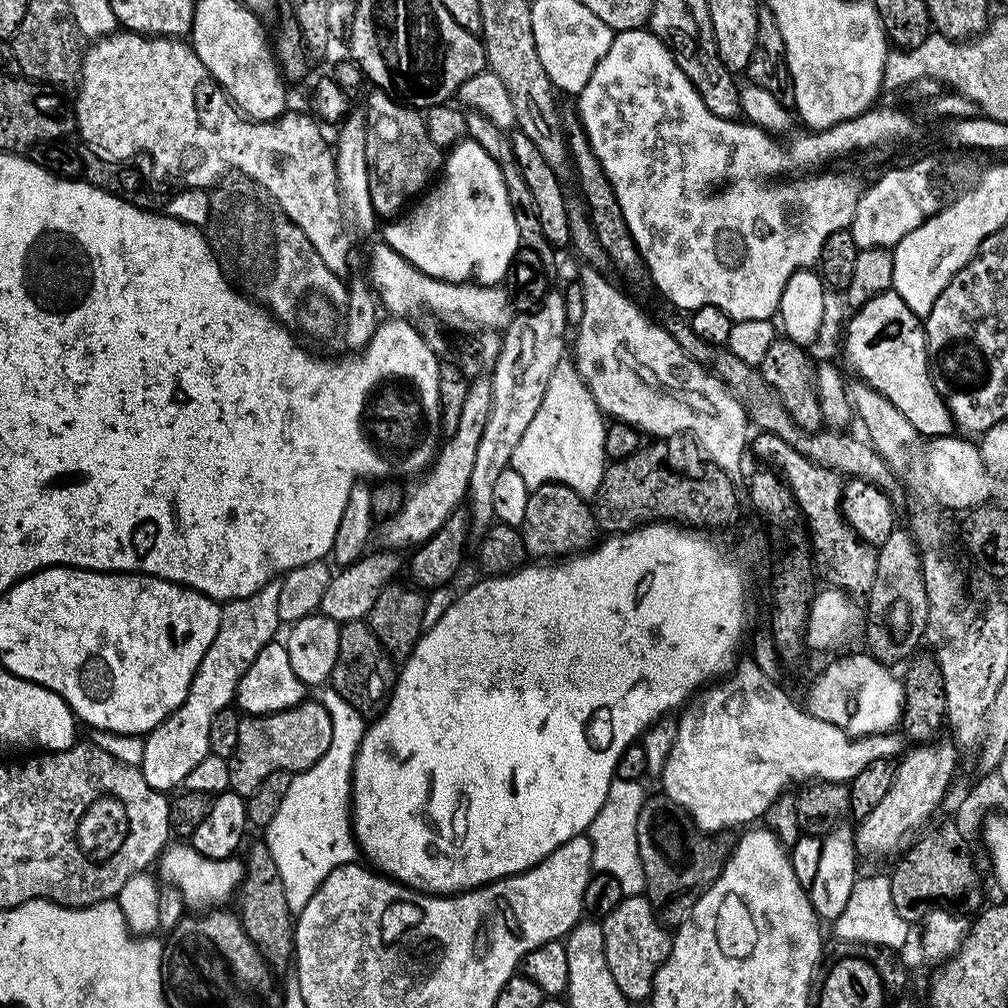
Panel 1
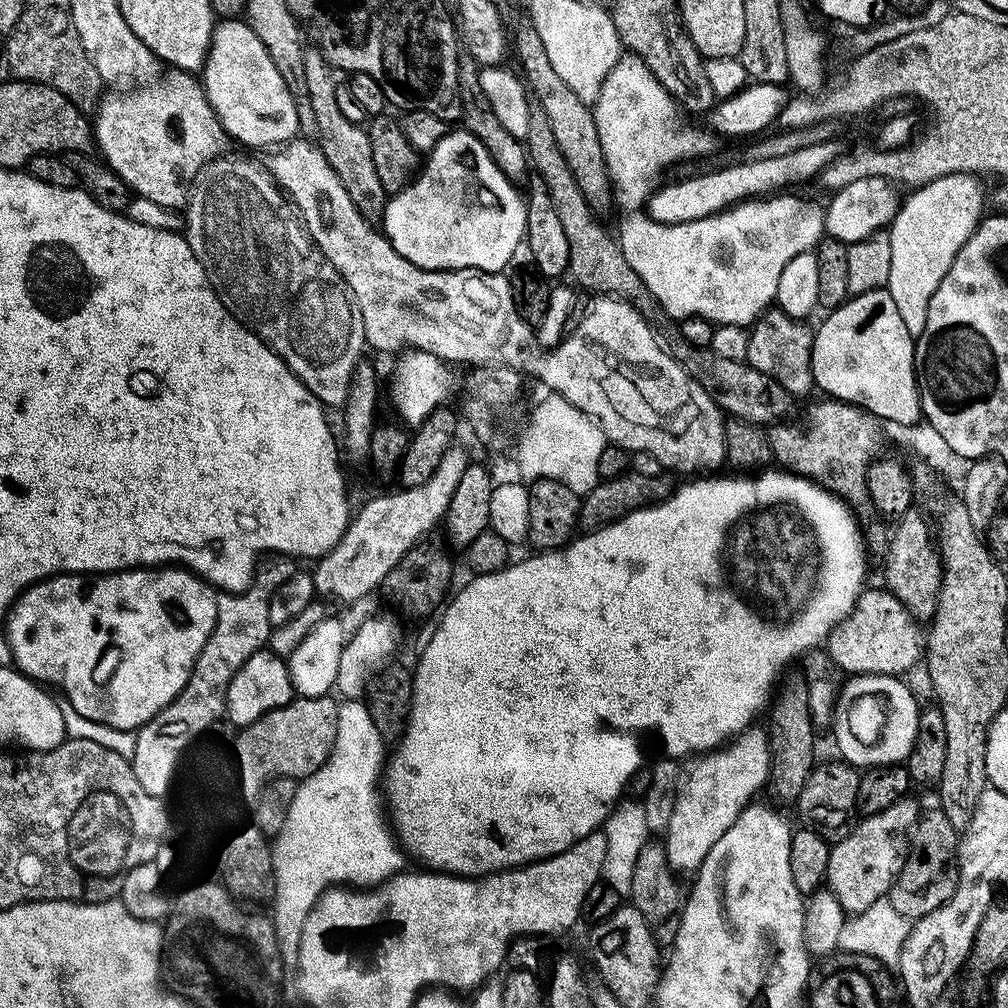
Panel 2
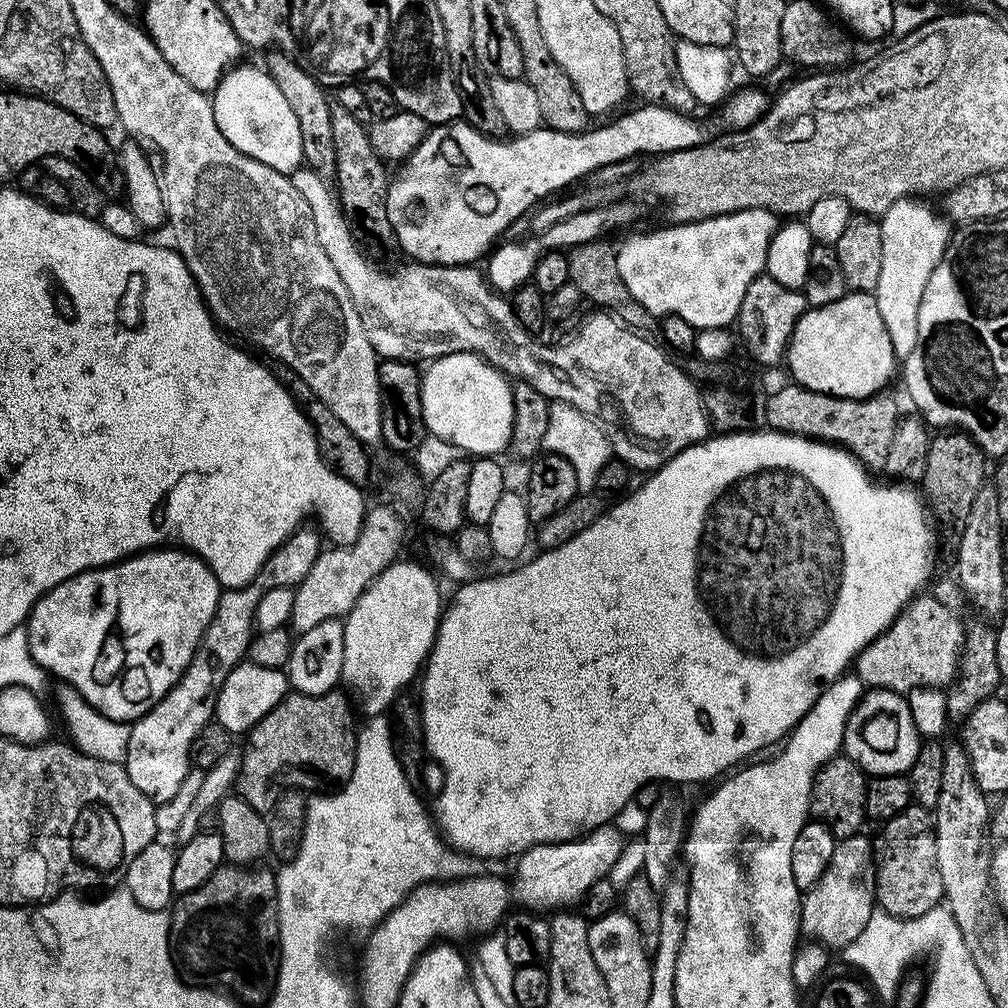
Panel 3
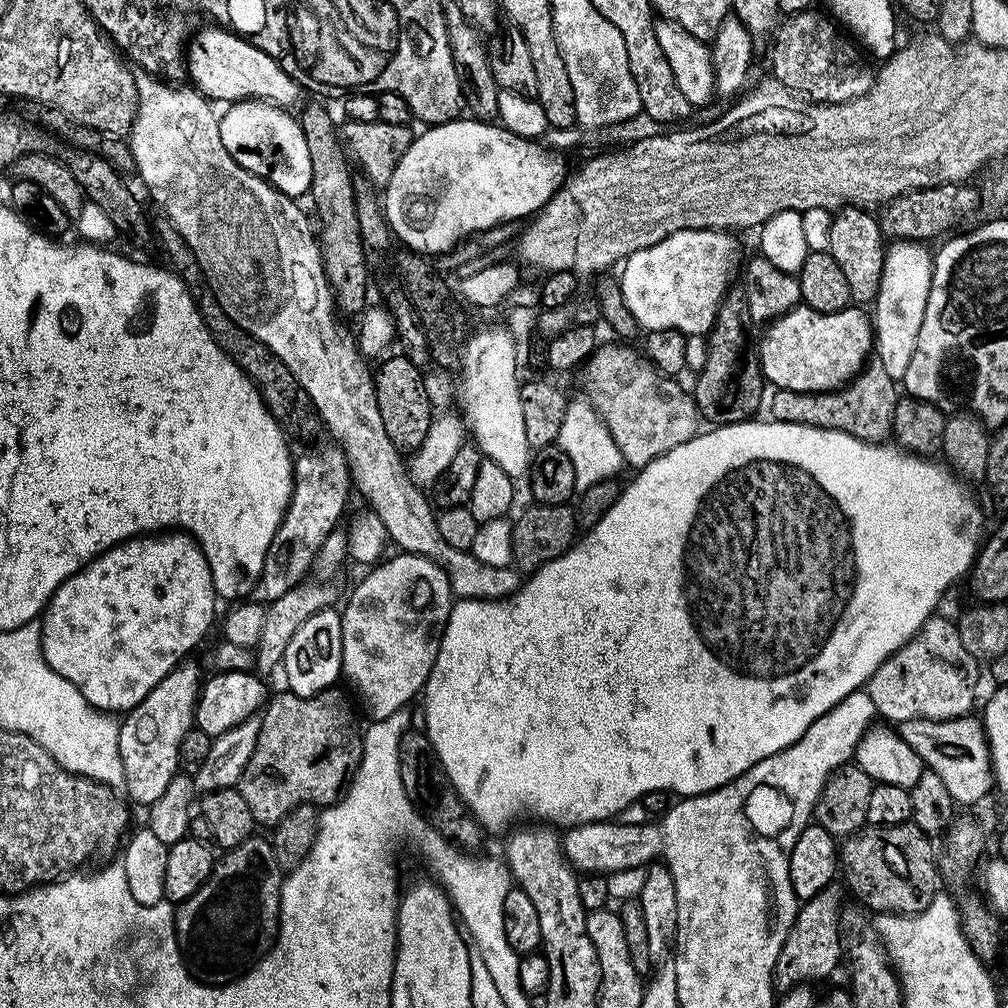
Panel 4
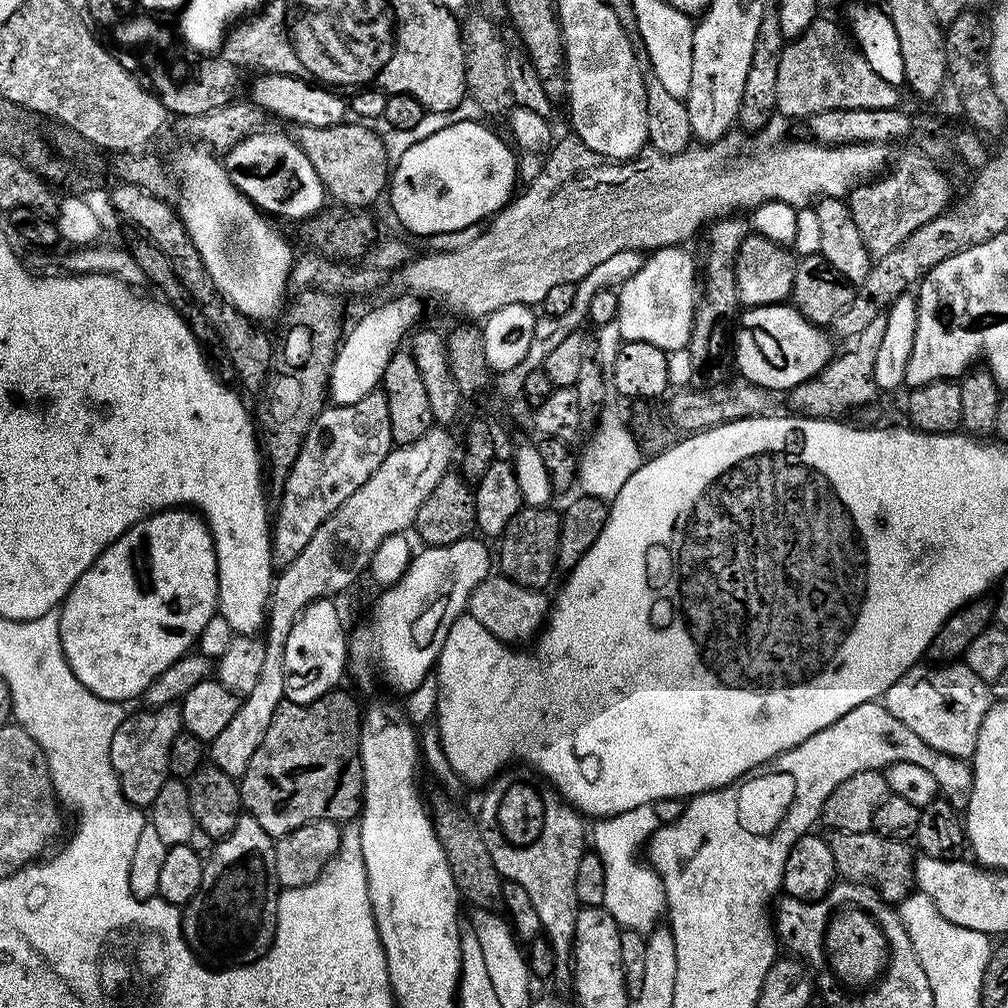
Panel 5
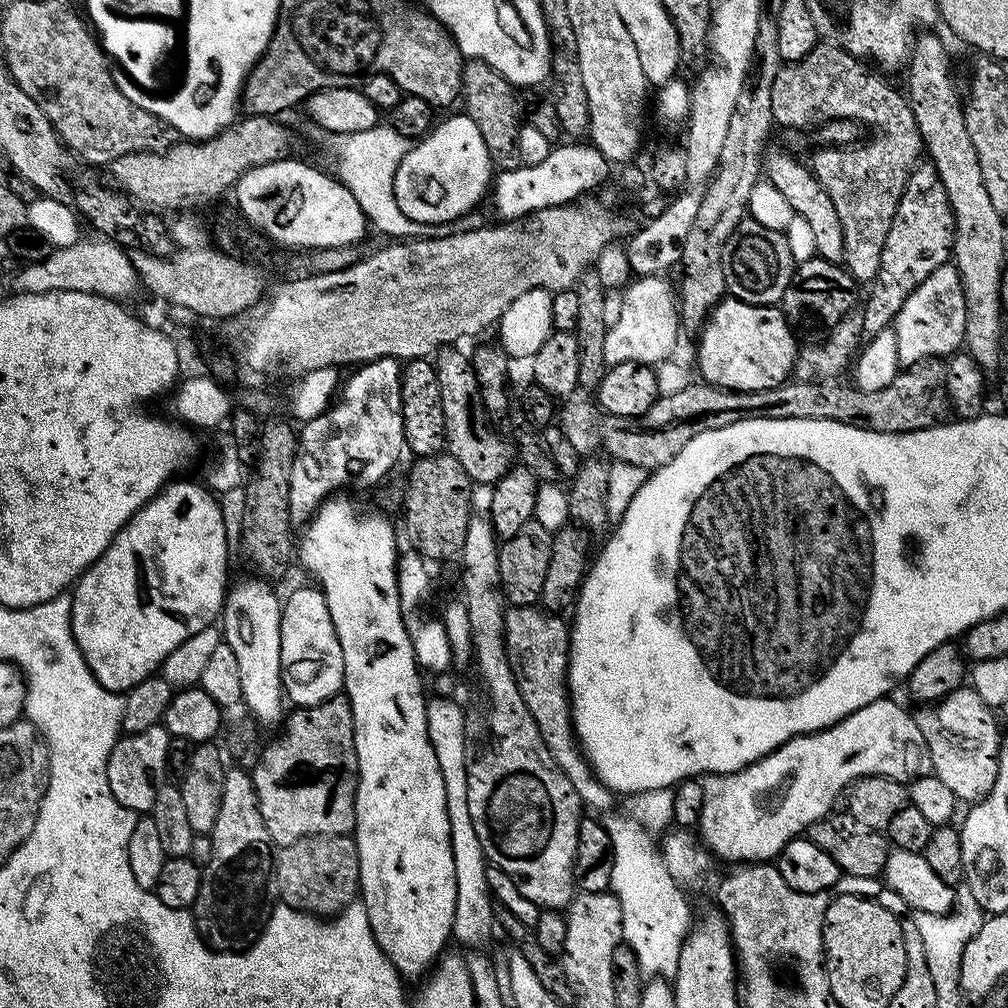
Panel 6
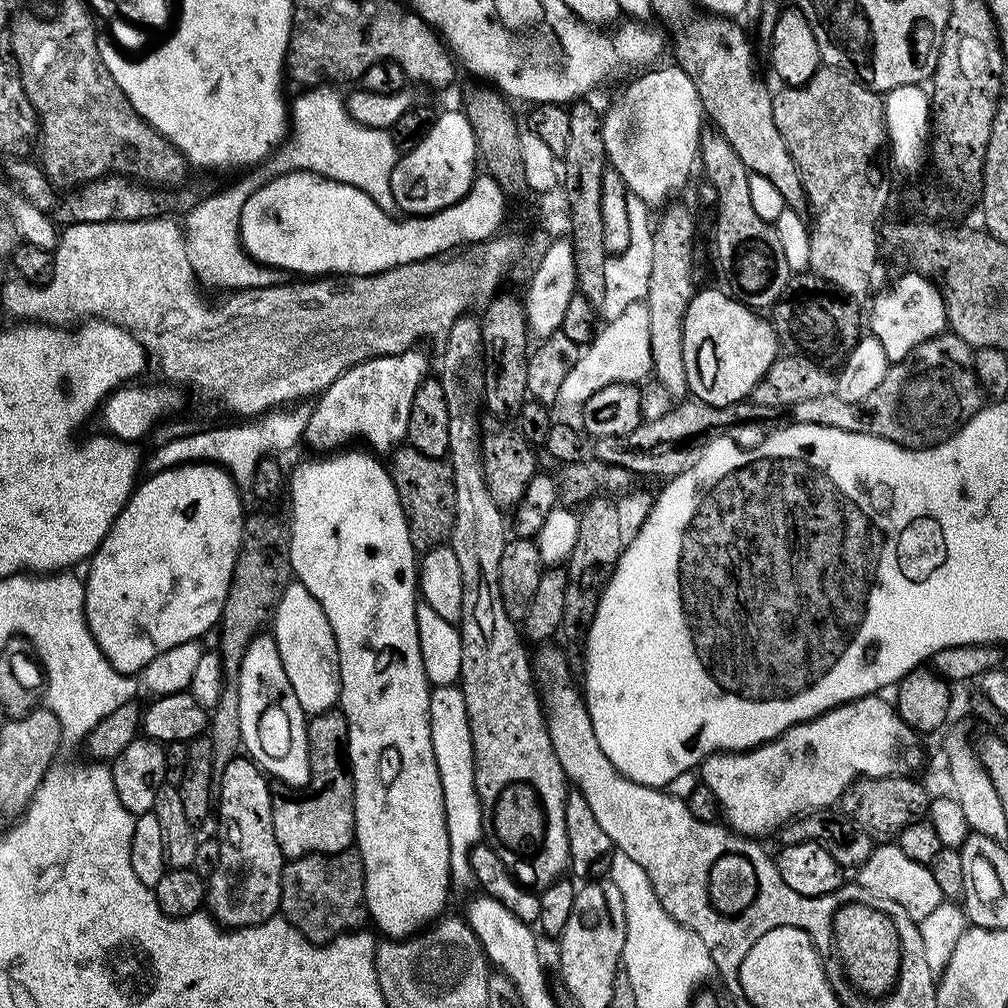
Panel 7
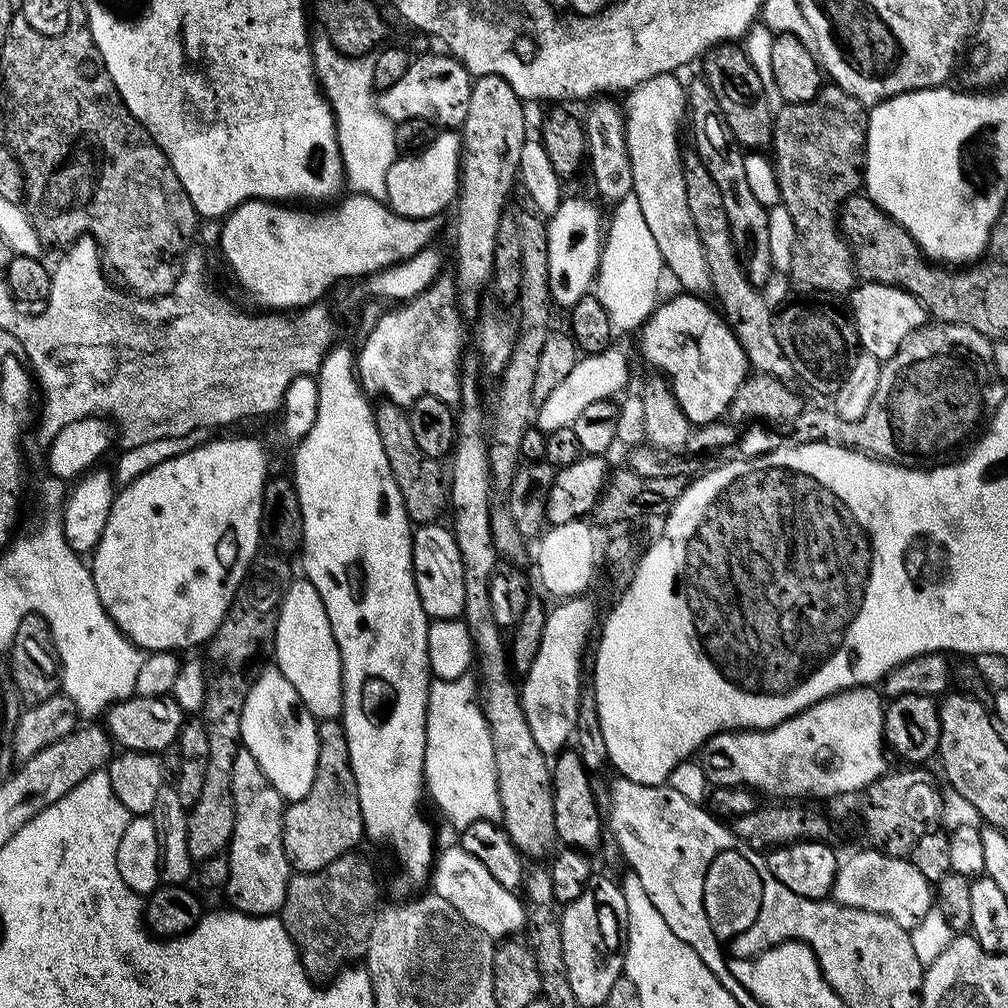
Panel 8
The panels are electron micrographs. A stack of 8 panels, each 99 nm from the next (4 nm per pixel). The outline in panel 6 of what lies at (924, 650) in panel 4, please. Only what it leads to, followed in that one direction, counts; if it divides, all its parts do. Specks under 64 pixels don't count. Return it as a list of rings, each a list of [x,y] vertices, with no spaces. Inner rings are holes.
[[[961,686],[943,700],[924,706],[915,713],[922,738],[930,750],[932,772],[946,782],[957,801],[979,802],[987,796],[996,781],[996,765],[1002,737],[996,725],[997,713],[970,686]]]

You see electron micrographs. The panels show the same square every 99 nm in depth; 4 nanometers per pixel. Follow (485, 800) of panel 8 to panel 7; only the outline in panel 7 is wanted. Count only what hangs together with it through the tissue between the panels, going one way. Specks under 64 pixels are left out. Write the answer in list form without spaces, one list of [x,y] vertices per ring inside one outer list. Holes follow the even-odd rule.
[[[447,684],[430,691],[430,738],[434,758],[442,782],[442,798],[446,814],[446,830],[450,838],[450,870],[458,885],[473,883],[470,854],[485,839],[484,815],[480,809],[480,795],[474,786],[474,746],[470,722],[466,718],[466,698],[459,687]]]

